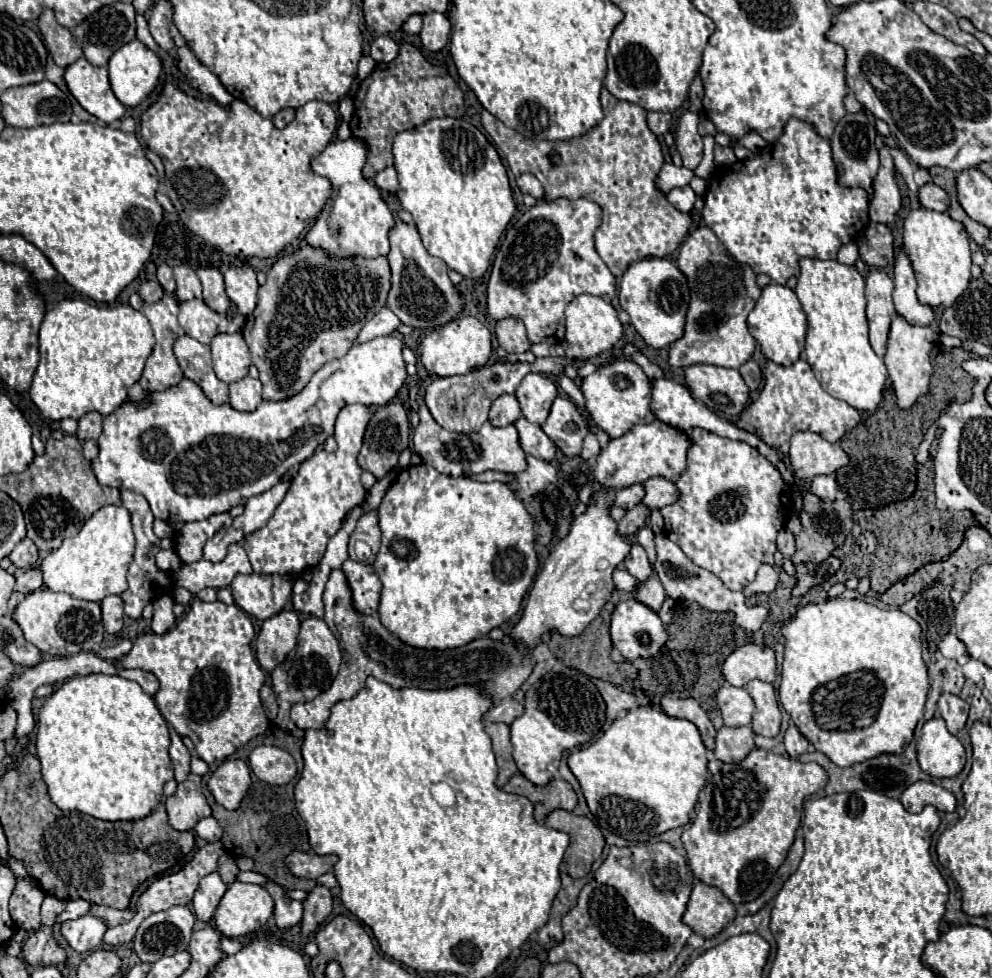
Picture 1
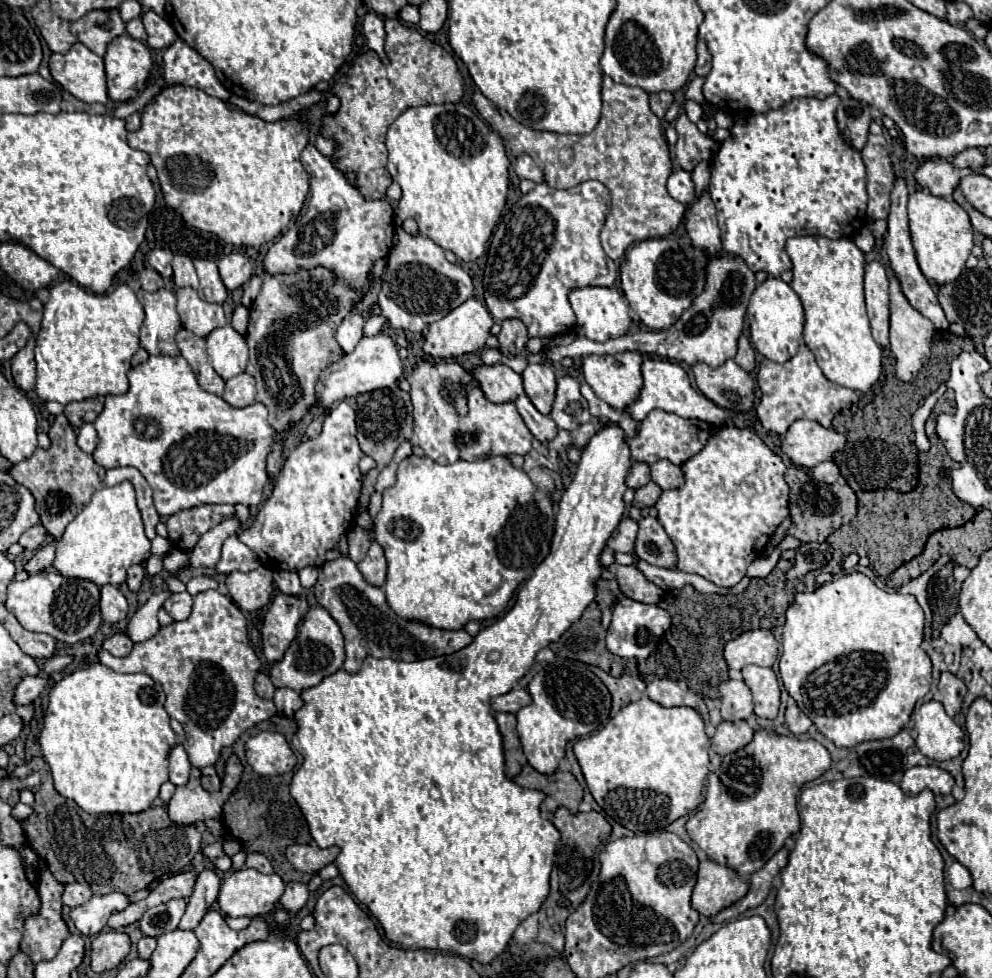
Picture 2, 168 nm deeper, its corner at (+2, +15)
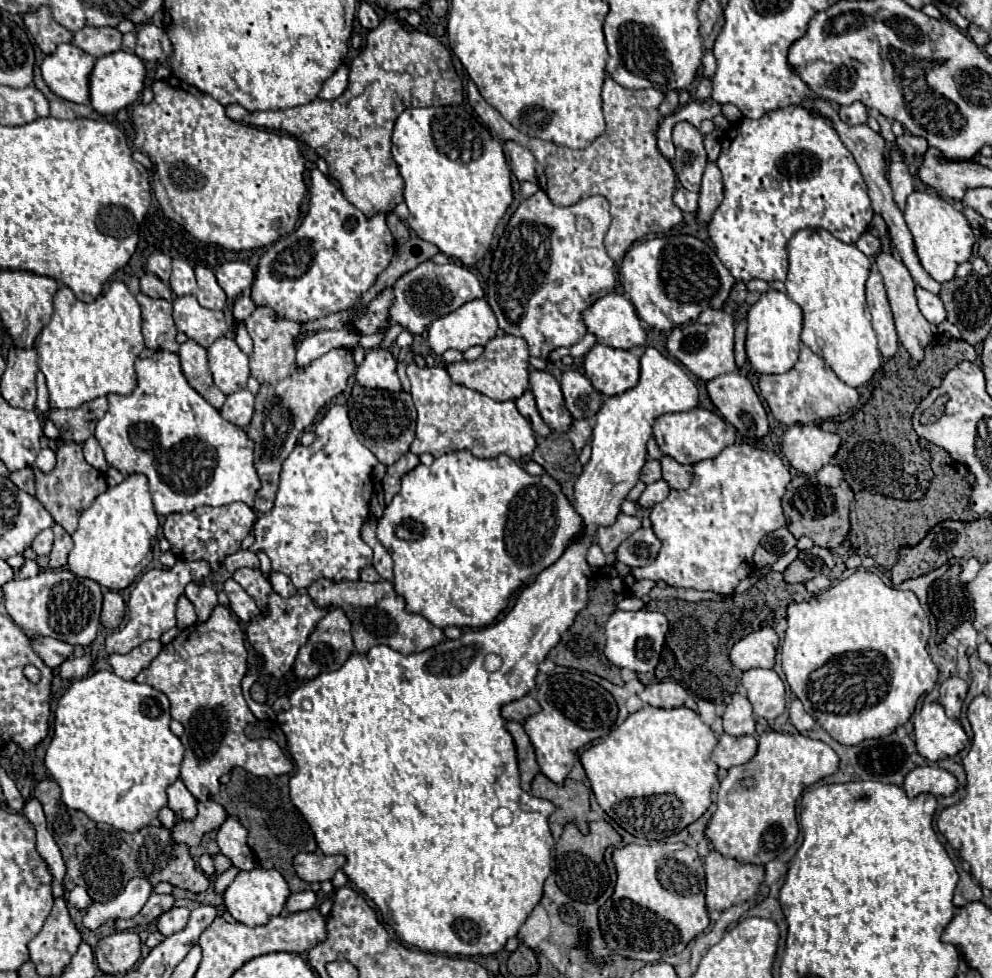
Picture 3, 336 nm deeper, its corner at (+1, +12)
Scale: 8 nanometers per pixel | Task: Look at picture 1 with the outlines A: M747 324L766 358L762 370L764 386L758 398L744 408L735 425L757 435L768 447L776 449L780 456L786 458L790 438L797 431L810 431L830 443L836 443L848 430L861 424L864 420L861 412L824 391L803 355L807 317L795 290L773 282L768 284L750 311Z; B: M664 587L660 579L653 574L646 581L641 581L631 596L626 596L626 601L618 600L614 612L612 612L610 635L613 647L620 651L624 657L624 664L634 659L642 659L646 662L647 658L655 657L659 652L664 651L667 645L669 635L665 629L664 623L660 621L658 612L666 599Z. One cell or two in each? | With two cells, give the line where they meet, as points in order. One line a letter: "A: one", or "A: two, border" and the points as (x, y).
A: two, border (802, 355), (787, 366), (776, 364), (769, 359), (766, 360)
B: two, border (631, 596), (648, 606), (656, 614)

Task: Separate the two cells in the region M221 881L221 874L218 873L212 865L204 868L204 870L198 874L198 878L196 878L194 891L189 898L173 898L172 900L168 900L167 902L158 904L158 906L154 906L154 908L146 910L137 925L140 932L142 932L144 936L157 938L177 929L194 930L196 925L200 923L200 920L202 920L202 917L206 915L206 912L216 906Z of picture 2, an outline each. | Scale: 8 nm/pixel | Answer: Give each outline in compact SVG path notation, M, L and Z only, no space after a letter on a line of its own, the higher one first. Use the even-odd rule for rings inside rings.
M210 865L204 868L194 885L192 895L187 898L187 908L178 929L194 930L200 923L202 917L209 909L216 906L218 893L220 891L222 876Z
M173 898L146 910L138 927L144 936L157 938L178 929L187 908L187 899Z

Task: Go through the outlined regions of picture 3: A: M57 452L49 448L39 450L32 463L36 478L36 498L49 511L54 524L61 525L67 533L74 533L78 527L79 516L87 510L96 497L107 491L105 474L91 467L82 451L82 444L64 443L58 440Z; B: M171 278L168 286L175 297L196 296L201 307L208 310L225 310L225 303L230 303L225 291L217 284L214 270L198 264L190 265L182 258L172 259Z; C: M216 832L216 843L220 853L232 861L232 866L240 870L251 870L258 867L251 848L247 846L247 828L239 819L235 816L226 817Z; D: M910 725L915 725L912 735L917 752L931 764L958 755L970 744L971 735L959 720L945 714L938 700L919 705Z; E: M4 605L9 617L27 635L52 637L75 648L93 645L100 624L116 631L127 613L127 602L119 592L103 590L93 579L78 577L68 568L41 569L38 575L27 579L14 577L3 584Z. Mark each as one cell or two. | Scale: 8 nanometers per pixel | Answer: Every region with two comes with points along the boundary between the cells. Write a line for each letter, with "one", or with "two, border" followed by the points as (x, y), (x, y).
A: two, border (56, 453), (55, 466), (52, 470), (48, 473), (38, 469), (34, 470)
B: two, border (194, 267), (193, 271), (197, 284), (196, 295)
C: one
D: one
E: two, border (103, 590), (99, 613), (100, 623)

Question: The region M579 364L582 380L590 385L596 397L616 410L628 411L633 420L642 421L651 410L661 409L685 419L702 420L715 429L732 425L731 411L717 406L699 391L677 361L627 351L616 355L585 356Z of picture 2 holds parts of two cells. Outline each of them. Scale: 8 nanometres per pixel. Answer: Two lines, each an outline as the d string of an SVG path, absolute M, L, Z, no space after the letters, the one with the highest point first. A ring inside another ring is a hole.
M627 351L616 355L592 355L583 357L579 364L585 380L594 391L597 398L606 402L610 407L627 411L628 406L640 397L643 385L641 367L644 356L640 352Z
M644 356L641 372L643 385L640 397L627 408L633 420L642 421L651 410L661 409L664 412L677 414L677 416L685 419L702 420L702 422L712 424L715 429L724 425L732 425L731 411L717 406L704 393L699 391L690 382L691 379L687 371L677 361L659 359L659 357L655 356Z

